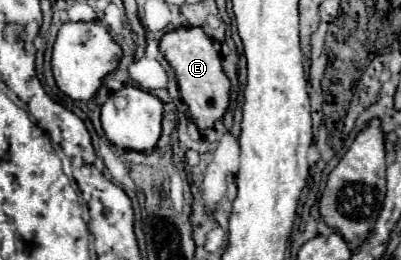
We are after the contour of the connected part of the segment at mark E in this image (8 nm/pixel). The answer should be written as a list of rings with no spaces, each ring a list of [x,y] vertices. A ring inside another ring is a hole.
[[[179,27],[161,37],[159,49],[175,71],[181,99],[189,107],[197,127],[215,127],[229,105],[229,79],[221,69],[221,55],[213,49],[213,41],[201,27]]]

